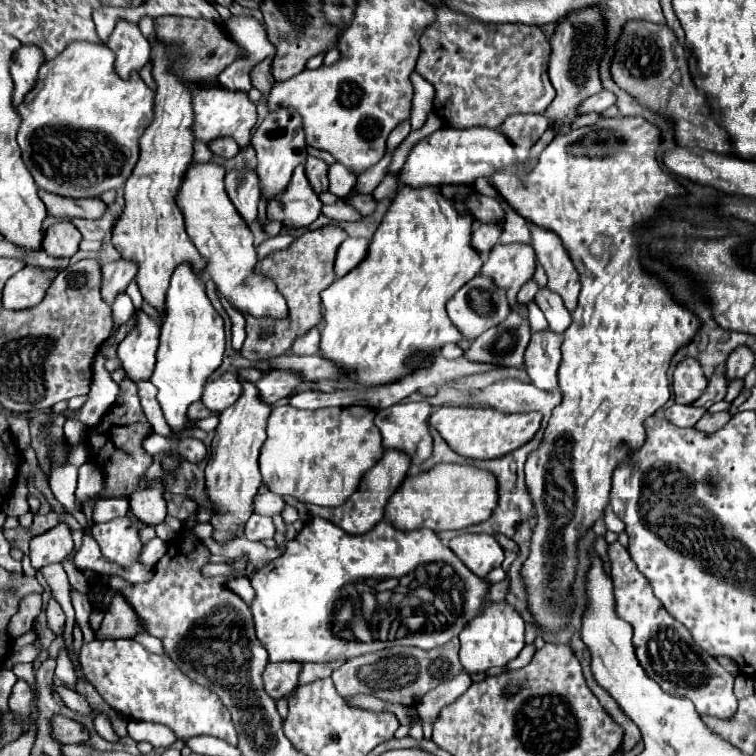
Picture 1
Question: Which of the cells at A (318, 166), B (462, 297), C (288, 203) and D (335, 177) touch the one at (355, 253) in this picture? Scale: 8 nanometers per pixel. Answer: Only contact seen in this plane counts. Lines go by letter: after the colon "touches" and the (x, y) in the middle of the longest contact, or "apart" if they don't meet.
A: apart
B: apart
C: apart
D: apart

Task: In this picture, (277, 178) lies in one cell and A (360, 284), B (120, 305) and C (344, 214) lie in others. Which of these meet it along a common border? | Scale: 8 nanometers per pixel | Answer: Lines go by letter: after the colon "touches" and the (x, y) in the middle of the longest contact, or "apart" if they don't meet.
A: apart
B: apart
C: apart

